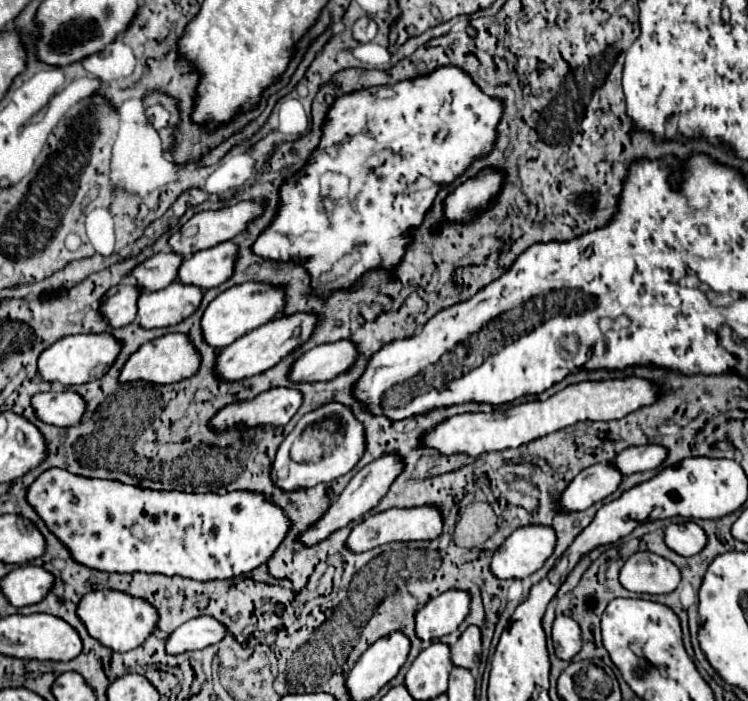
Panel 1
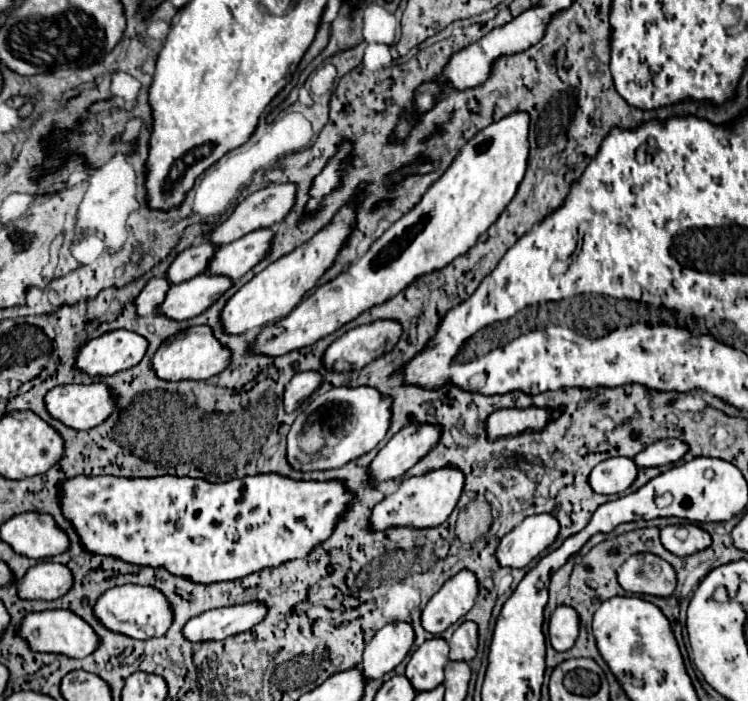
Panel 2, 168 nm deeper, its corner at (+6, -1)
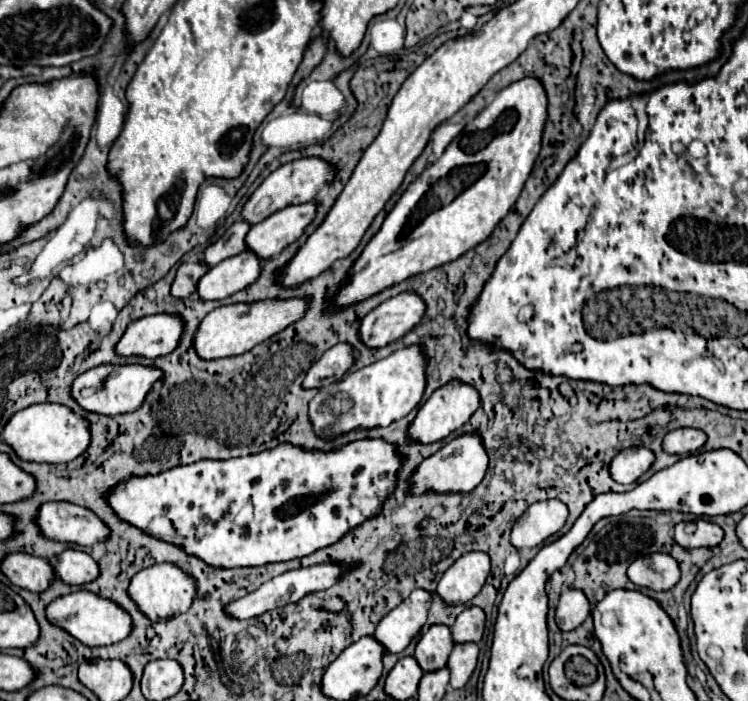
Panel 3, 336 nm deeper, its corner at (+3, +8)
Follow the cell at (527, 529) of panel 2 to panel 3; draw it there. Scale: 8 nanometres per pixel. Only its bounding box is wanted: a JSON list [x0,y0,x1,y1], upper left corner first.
[510,499,568,549]

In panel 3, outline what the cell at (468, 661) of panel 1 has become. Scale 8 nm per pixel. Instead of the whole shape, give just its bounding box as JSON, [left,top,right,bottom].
[452,607,484,643]

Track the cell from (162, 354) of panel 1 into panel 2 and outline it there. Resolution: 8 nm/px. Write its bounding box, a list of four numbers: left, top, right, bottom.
[151,326,231,380]

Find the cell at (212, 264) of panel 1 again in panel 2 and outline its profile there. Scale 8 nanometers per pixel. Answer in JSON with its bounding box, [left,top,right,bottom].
[207,228,275,280]

